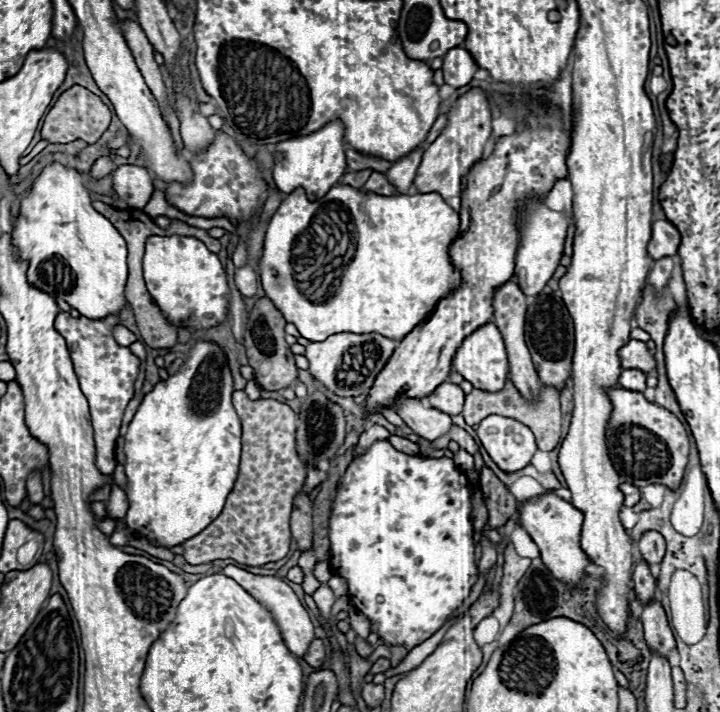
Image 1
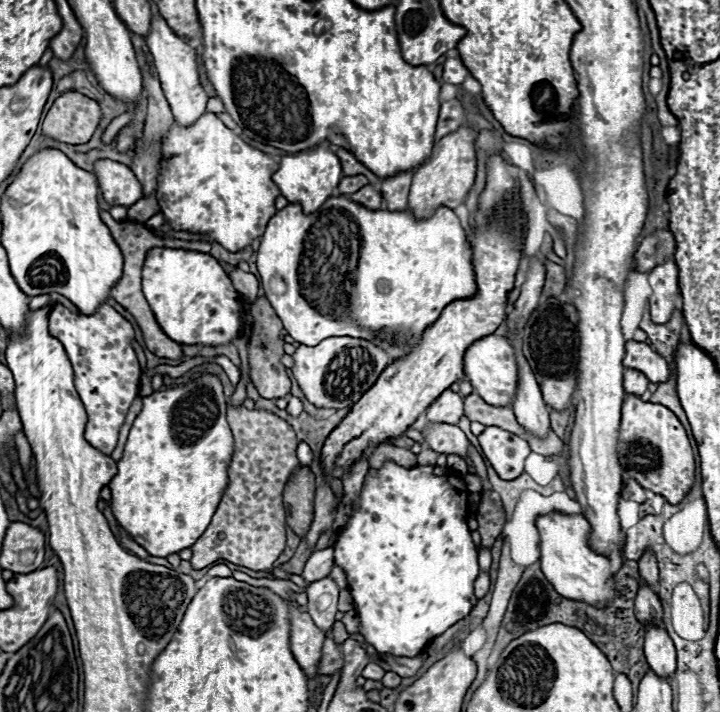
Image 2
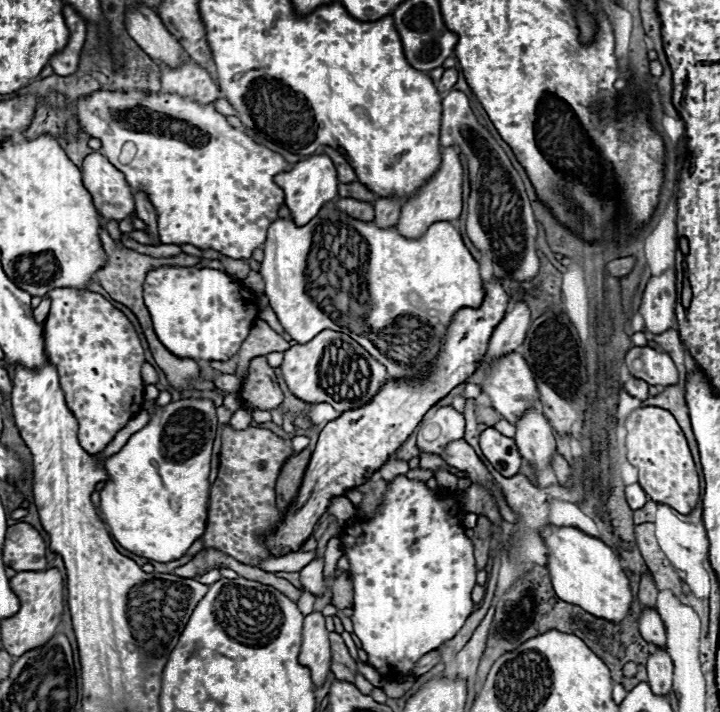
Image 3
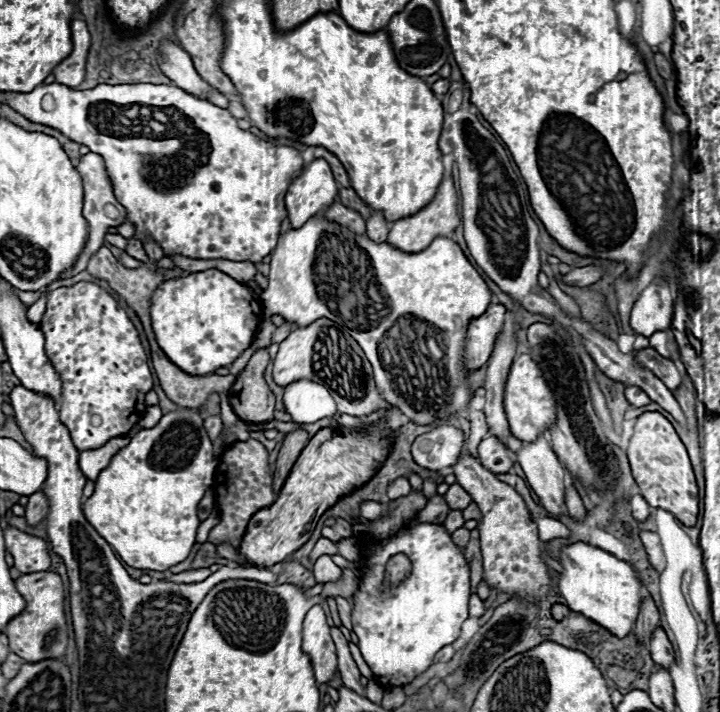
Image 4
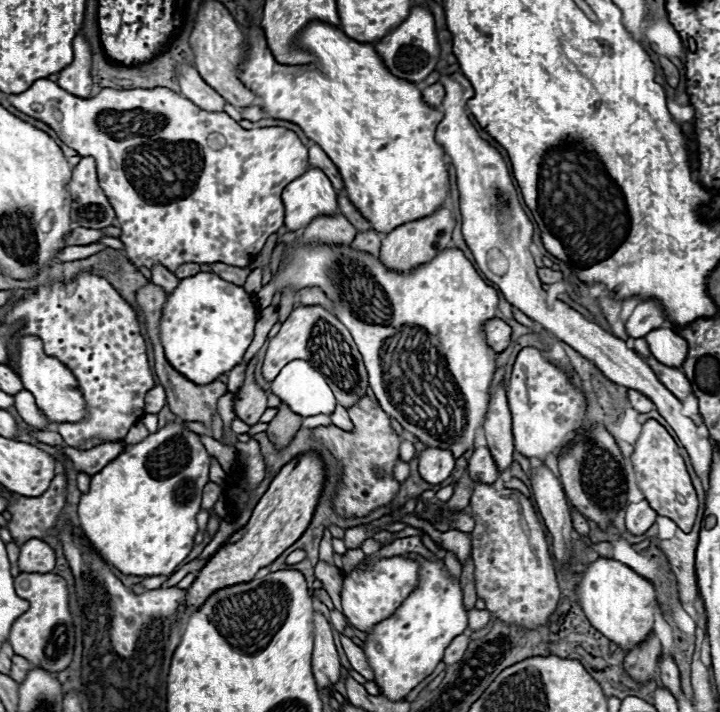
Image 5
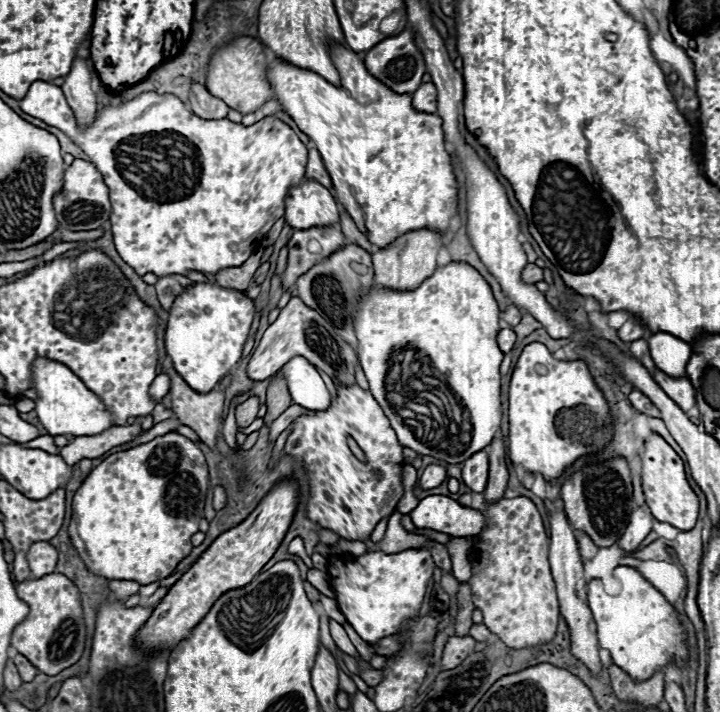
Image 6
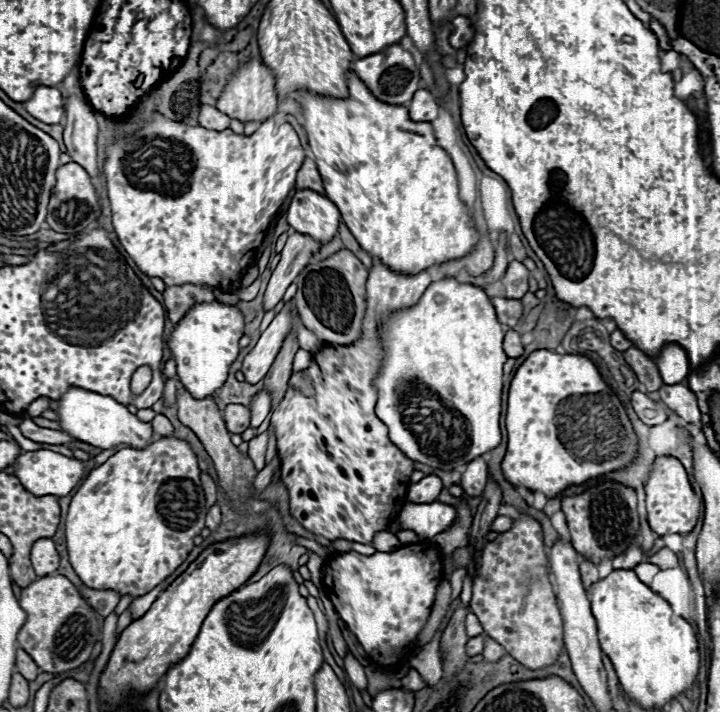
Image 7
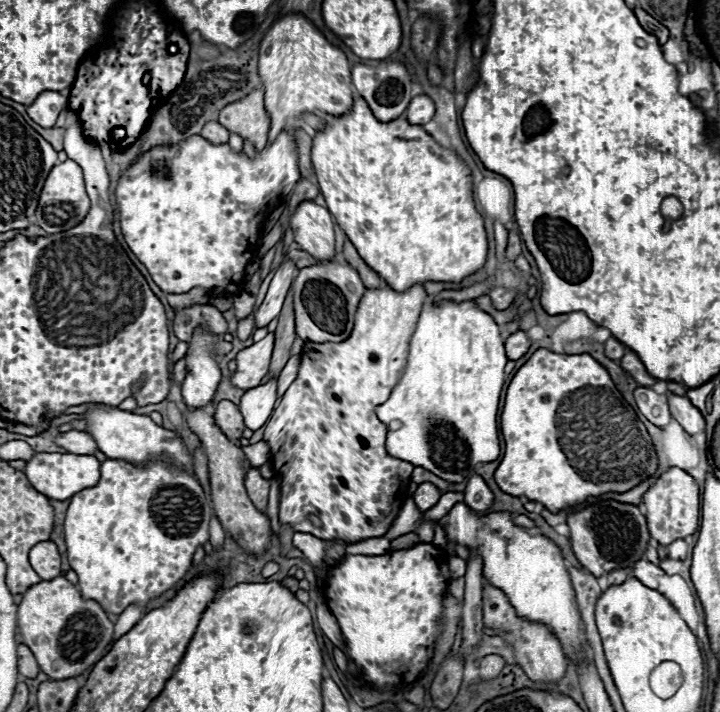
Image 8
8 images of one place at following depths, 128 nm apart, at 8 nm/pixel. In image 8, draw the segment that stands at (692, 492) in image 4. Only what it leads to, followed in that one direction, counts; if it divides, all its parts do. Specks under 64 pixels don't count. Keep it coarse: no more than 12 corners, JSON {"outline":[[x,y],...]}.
{"outline":[[670,468],[644,494],[662,546],[700,525],[700,488]]}

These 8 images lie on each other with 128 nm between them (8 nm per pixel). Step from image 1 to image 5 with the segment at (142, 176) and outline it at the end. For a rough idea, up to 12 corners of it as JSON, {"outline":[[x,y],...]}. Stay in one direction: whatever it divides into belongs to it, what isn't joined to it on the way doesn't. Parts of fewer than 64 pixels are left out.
{"outline":[[94,158],[72,170],[72,226],[114,224],[114,208],[98,186]]}

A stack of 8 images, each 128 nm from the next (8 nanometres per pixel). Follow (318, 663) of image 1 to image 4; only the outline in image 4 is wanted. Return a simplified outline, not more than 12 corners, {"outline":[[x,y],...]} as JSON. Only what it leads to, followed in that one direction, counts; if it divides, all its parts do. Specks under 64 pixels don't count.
{"outline":[[336,626],[332,638],[338,648],[338,672],[344,686],[364,696],[360,672],[350,656],[346,638]]}

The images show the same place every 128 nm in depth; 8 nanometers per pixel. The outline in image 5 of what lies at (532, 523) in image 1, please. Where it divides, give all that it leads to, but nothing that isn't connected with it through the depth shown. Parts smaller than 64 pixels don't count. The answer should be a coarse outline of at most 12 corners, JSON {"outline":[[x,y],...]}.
{"outline":[[598,558],[576,596],[592,626],[626,652],[654,632],[654,586]]}

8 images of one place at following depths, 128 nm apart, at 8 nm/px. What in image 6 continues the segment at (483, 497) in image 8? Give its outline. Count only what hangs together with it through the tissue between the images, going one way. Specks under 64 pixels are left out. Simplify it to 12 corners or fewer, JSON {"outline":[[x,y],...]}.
{"outline":[[484,450],[464,462],[462,480],[470,490],[484,492],[488,456]]}

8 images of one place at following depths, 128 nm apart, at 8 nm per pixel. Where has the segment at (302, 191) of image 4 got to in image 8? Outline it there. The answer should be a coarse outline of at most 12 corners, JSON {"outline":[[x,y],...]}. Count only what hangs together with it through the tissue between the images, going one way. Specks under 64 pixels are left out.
{"outline":[[300,204],[292,230],[318,264],[336,258],[332,214]]}

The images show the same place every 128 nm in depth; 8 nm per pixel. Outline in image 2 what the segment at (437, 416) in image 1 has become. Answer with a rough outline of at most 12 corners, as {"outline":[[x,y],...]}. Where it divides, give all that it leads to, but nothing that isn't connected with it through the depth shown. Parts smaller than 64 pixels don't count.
{"outline":[[452,424],[420,428],[438,454],[468,458],[468,438]]}

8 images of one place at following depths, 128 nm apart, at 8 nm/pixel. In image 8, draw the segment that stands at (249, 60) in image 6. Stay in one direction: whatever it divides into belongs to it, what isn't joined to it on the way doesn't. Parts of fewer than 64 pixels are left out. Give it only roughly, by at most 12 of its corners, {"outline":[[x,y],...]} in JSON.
{"outline":[[264,90],[222,108],[220,124],[250,140],[266,146],[270,118]]}

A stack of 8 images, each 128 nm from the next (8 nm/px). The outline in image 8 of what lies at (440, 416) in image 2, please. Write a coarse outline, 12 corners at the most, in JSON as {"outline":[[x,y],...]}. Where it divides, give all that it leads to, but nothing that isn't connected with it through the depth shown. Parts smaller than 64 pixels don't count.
{"outline":[[424,482],[412,494],[420,512],[438,502],[440,490]]}

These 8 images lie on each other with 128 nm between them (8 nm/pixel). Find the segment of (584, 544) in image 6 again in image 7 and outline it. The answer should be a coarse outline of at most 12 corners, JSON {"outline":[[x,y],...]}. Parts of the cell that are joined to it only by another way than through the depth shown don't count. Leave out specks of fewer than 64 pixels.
{"outline":[[588,560],[580,564],[580,578],[584,590],[596,584],[598,568]]}

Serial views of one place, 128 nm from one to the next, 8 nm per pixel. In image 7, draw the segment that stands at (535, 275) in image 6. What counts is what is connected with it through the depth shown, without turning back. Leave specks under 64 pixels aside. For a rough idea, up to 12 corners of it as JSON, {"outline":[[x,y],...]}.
{"outline":[[512,260],[502,278],[506,298],[528,292],[528,268]]}

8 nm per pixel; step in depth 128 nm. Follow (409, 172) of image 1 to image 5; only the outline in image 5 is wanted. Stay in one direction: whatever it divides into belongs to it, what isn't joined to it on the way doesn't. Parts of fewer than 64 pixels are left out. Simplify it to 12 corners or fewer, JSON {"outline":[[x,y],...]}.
{"outline":[[374,230],[356,234],[352,250],[378,256],[380,234]]}

